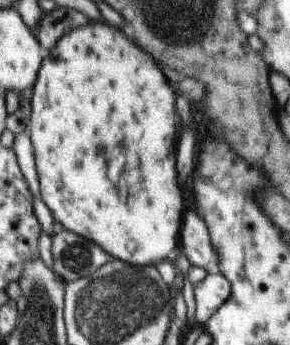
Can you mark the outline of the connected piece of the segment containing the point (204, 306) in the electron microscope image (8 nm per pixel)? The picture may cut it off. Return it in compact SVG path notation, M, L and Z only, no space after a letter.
M214 270L195 283L195 317L204 327L209 317L231 297L231 285L219 271Z

